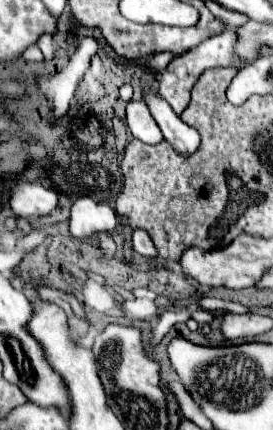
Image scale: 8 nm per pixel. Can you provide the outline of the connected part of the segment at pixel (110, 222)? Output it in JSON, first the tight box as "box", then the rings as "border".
{"box":[69,196,119,240],"border":[[[81,196],[73,202],[69,214],[69,232],[75,238],[85,240],[101,230],[115,232],[117,228],[119,228],[119,218],[111,204],[95,202],[89,196]]]}

